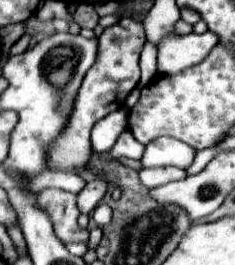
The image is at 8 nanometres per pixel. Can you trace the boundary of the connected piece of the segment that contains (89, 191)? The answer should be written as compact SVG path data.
M102 177L102 179L96 179L96 181L90 181L90 183L78 193L78 209L80 209L80 213L90 215L90 213L96 209L98 201L102 199L104 193L106 193L106 179L104 179L104 177Z

